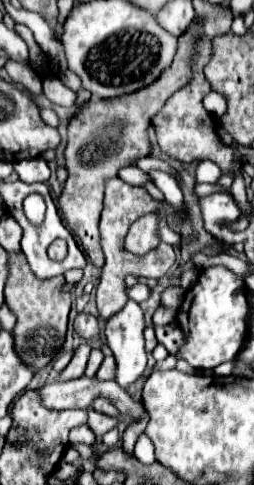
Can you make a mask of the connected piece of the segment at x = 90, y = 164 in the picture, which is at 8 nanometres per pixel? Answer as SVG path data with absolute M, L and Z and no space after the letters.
M198 17L198 19L194 19L192 21L192 25L188 27L188 31L184 33L184 35L180 35L178 37L178 49L176 49L176 55L174 55L174 61L172 61L172 65L166 69L166 71L162 71L162 75L154 81L154 83L150 83L150 85L146 85L146 87L142 87L142 89L138 89L138 91L134 91L134 95L122 95L122 97L114 97L114 101L112 99L102 99L102 101L86 101L84 105L82 105L82 109L68 121L68 147L66 147L66 167L68 167L68 179L66 179L66 185L64 185L62 189L62 193L58 198L58 206L61 211L62 216L65 219L66 227L70 230L70 232L74 235L74 237L80 240L80 245L83 248L84 253L94 267L96 269L102 269L104 265L104 253L102 253L102 247L100 247L100 232L99 232L99 221L100 221L100 211L102 211L102 199L104 199L104 185L106 185L106 181L108 181L108 177L118 177L118 171L122 169L122 167L128 167L128 165L134 165L134 161L138 161L140 157L148 157L150 155L150 151L152 151L152 145L150 145L150 139L148 139L148 127L150 127L150 121L152 121L152 117L164 107L164 103L166 103L166 99L174 93L174 91L178 91L180 87L184 87L186 83L190 83L190 79L192 79L192 65L194 65L194 55L196 55L196 45L202 41L202 19Z

